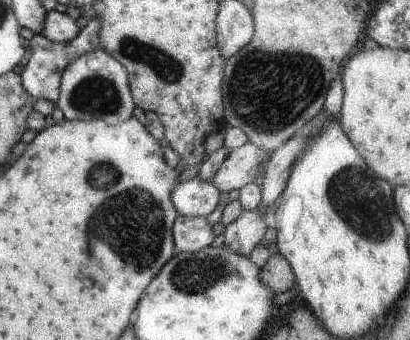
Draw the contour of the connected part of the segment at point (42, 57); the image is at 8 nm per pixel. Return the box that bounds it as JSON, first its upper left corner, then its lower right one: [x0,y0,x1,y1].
[19,17,101,103]

